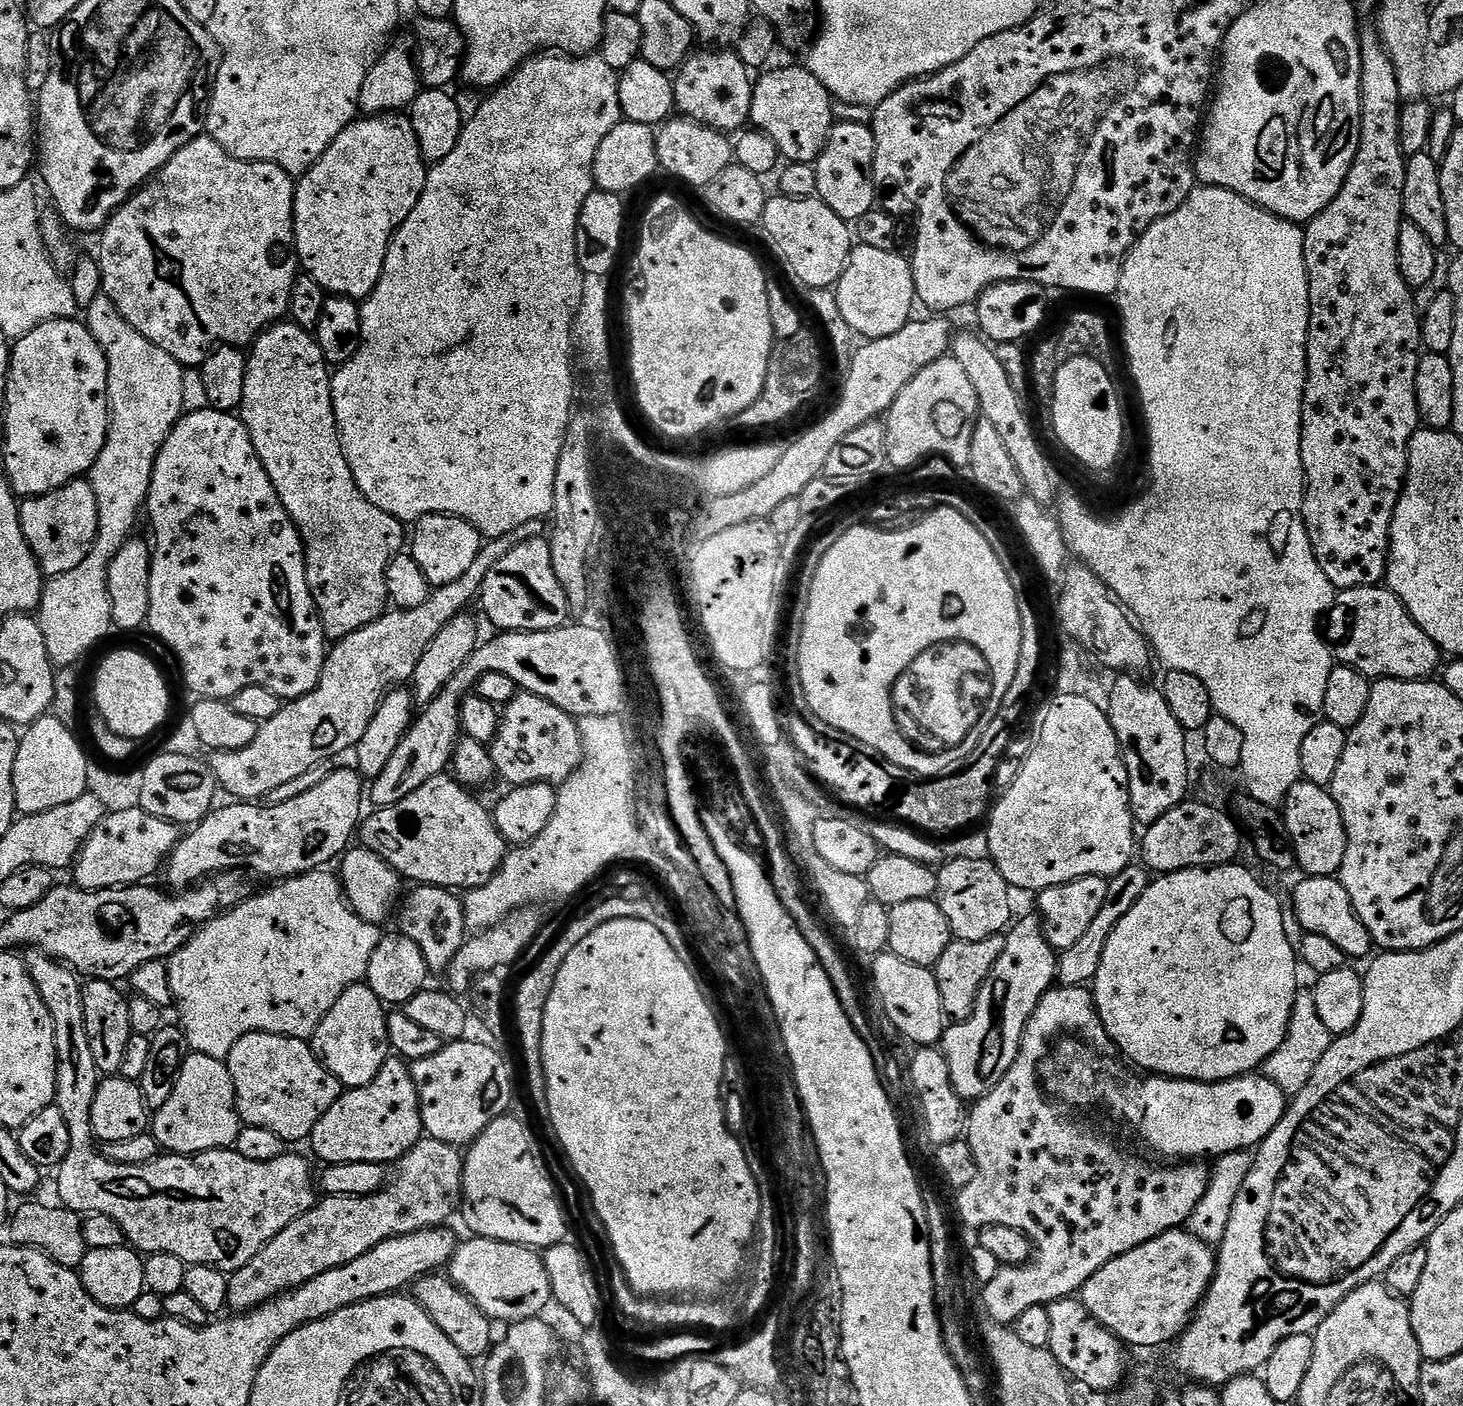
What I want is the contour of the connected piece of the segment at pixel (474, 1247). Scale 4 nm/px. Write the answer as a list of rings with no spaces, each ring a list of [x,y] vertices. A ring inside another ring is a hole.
[[[485,1236],[468,1238],[468,1241],[461,1243],[452,1255],[452,1263],[447,1265],[447,1275],[453,1284],[459,1284],[460,1289],[469,1296],[480,1309],[488,1315],[493,1322],[508,1320],[528,1320],[541,1315],[540,1312],[547,1304],[553,1303],[552,1287],[548,1271],[544,1265],[543,1255],[535,1248],[527,1248],[524,1244],[511,1244],[510,1242],[498,1242]]]

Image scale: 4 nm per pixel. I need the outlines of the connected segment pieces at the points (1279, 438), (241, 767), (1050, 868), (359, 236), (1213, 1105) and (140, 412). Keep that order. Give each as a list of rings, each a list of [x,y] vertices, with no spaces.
[[[1197,186],[1193,188],[1191,194],[1174,210],[1174,214],[1166,214],[1161,220],[1155,220],[1146,231],[1136,239],[1136,244],[1128,252],[1128,257],[1124,259],[1122,274],[1118,282],[1118,290],[1114,294],[1115,307],[1123,312],[1128,320],[1128,347],[1134,350],[1134,366],[1136,368],[1136,380],[1141,380],[1144,404],[1150,406],[1150,419],[1152,419],[1152,438],[1148,443],[1152,446],[1152,468],[1154,469],[1154,482],[1152,484],[1152,496],[1139,499],[1134,502],[1134,506],[1118,512],[1116,518],[1103,520],[1093,518],[1087,514],[1082,514],[1080,502],[1077,500],[1064,500],[1064,517],[1059,520],[1060,529],[1064,535],[1064,540],[1068,544],[1068,551],[1081,565],[1097,575],[1097,578],[1108,587],[1111,595],[1127,611],[1133,621],[1143,632],[1148,641],[1148,647],[1154,653],[1155,659],[1161,660],[1163,666],[1170,672],[1181,672],[1182,674],[1194,674],[1198,682],[1206,686],[1210,694],[1212,711],[1217,716],[1226,718],[1242,730],[1242,758],[1240,759],[1239,771],[1244,772],[1248,779],[1247,795],[1256,799],[1262,804],[1273,806],[1283,805],[1286,794],[1292,787],[1299,784],[1302,779],[1302,738],[1314,730],[1314,726],[1323,717],[1324,703],[1326,702],[1326,682],[1330,678],[1334,667],[1334,657],[1331,648],[1328,647],[1325,637],[1316,629],[1316,623],[1321,623],[1322,617],[1328,609],[1336,603],[1338,589],[1322,574],[1322,566],[1318,566],[1318,558],[1314,558],[1314,550],[1310,546],[1310,538],[1306,534],[1304,525],[1304,467],[1302,466],[1302,402],[1304,401],[1304,387],[1308,377],[1308,327],[1310,326],[1310,286],[1308,285],[1308,275],[1306,274],[1306,262],[1304,261],[1304,228],[1299,224],[1292,223],[1291,220],[1283,220],[1273,212],[1268,212],[1265,208],[1259,208],[1257,204],[1251,204],[1246,198],[1242,198],[1237,192],[1231,192],[1225,188],[1210,188],[1207,186]]]
[[[531,520],[526,522],[526,526],[518,526],[518,530],[510,534],[497,536],[481,543],[478,558],[474,558],[474,563],[466,569],[466,574],[462,574],[462,578],[457,578],[455,582],[433,587],[432,594],[426,598],[426,602],[422,602],[422,606],[385,611],[384,615],[379,616],[373,624],[368,624],[362,630],[335,641],[325,655],[318,686],[314,686],[310,694],[300,696],[297,700],[287,701],[278,710],[278,714],[274,714],[274,718],[263,721],[250,746],[242,746],[242,750],[211,753],[210,767],[216,775],[217,785],[223,791],[225,788],[232,795],[229,797],[237,801],[260,802],[268,797],[270,790],[278,790],[278,786],[298,778],[298,774],[306,774],[306,770],[331,761],[333,759],[331,756],[336,756],[347,748],[348,751],[355,749],[356,743],[366,734],[374,714],[380,709],[380,702],[384,699],[386,690],[391,689],[393,685],[407,685],[411,681],[418,662],[422,662],[422,654],[426,654],[426,646],[434,642],[436,635],[454,617],[461,615],[467,609],[464,607],[471,600],[473,603],[479,597],[480,587],[484,584],[486,574],[490,574],[490,570],[494,570],[494,565],[502,562],[502,558],[506,558],[506,554],[510,554],[514,546],[527,540],[539,540],[545,532],[544,520]]]
[[[1064,690],[1058,695],[1061,696],[1046,701],[1037,710],[1032,749],[1020,773],[1013,778],[1004,797],[995,801],[986,820],[987,855],[992,863],[1013,889],[1021,888],[1033,894],[1045,892],[1050,886],[1074,882],[1083,876],[1114,877],[1133,863],[1138,852],[1138,824],[1130,806],[1128,771],[1107,711],[1075,692]]]
[[[393,111],[353,120],[296,184],[294,234],[301,269],[331,295],[365,300],[382,278],[392,235],[422,198],[428,170],[407,115]]]
[[[1064,1038],[1055,1045],[1054,1051],[1050,1056],[1050,1065],[1052,1064],[1052,1073],[1047,1073],[1046,1088],[1049,1093],[1056,1094],[1060,1091],[1068,1100],[1073,1100],[1076,1104],[1088,1104],[1091,1100],[1104,1100],[1104,1104],[1117,1116],[1120,1120],[1125,1120],[1154,1151],[1157,1152],[1157,1157],[1171,1158],[1176,1162],[1192,1162],[1197,1158],[1215,1158],[1225,1156],[1228,1152],[1243,1152],[1245,1150],[1255,1149],[1260,1143],[1270,1134],[1270,1130],[1274,1130],[1274,1126],[1278,1126],[1278,1122],[1284,1117],[1286,1111],[1286,1093],[1277,1086],[1272,1080],[1263,1074],[1249,1074],[1246,1076],[1236,1076],[1233,1080],[1177,1080],[1170,1076],[1158,1076],[1155,1074],[1145,1075],[1145,1080],[1139,1080],[1136,1076],[1115,1076],[1112,1072],[1104,1072],[1104,1064],[1100,1060],[1101,1057],[1095,1051],[1090,1050],[1087,1043],[1081,1042],[1076,1038]]]
[[[106,295],[94,298],[86,310],[86,323],[90,334],[102,346],[104,357],[108,363],[108,407],[110,423],[108,437],[102,446],[102,454],[98,454],[98,462],[94,462],[92,471],[86,479],[94,490],[94,498],[98,498],[98,534],[90,554],[74,570],[66,570],[66,574],[51,577],[45,583],[44,593],[40,599],[38,619],[42,638],[46,638],[46,650],[50,654],[53,665],[72,666],[80,660],[108,631],[113,631],[112,611],[110,610],[110,590],[108,589],[108,571],[110,562],[114,562],[114,554],[133,535],[132,527],[136,519],[141,518],[148,502],[148,491],[154,474],[154,462],[170,434],[170,430],[181,416],[185,415],[183,406],[183,376],[185,369],[171,356],[166,354],[150,338],[146,338],[114,306],[114,302]]]

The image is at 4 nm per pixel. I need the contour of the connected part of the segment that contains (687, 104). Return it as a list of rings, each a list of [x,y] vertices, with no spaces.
[[[726,48],[704,51],[708,52],[693,53],[677,71],[673,79],[675,109],[687,119],[708,124],[725,134],[741,131],[752,115],[754,80],[750,78],[751,71],[735,51]]]

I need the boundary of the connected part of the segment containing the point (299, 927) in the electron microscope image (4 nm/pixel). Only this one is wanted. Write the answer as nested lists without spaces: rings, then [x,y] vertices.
[[[328,870],[307,872],[301,876],[293,876],[283,882],[272,886],[269,892],[261,896],[249,895],[247,900],[237,904],[235,908],[227,909],[216,919],[205,924],[197,930],[179,952],[175,952],[167,961],[168,973],[170,974],[170,988],[174,1001],[175,1011],[180,1011],[179,1027],[184,1029],[188,1039],[188,1047],[193,1052],[201,1052],[210,1058],[218,1058],[227,1061],[230,1050],[234,1050],[234,1042],[238,1042],[246,1034],[251,1032],[269,1032],[279,1036],[293,1036],[299,1040],[308,1040],[318,1030],[322,1018],[330,1014],[330,1009],[338,998],[350,986],[361,983],[368,975],[370,958],[378,946],[381,929],[377,925],[366,922],[354,909],[348,905],[348,899],[344,897],[344,887],[340,884],[339,875],[328,873]]]

